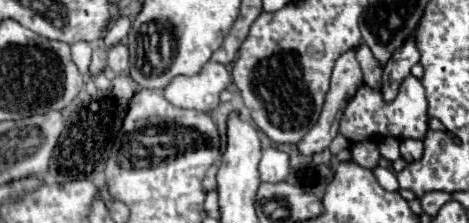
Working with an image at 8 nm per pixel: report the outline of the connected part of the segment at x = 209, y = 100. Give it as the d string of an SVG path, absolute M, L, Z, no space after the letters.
M207 62L199 76L179 76L163 90L165 98L177 108L211 112L219 106L219 94L231 84L229 70L219 62Z

